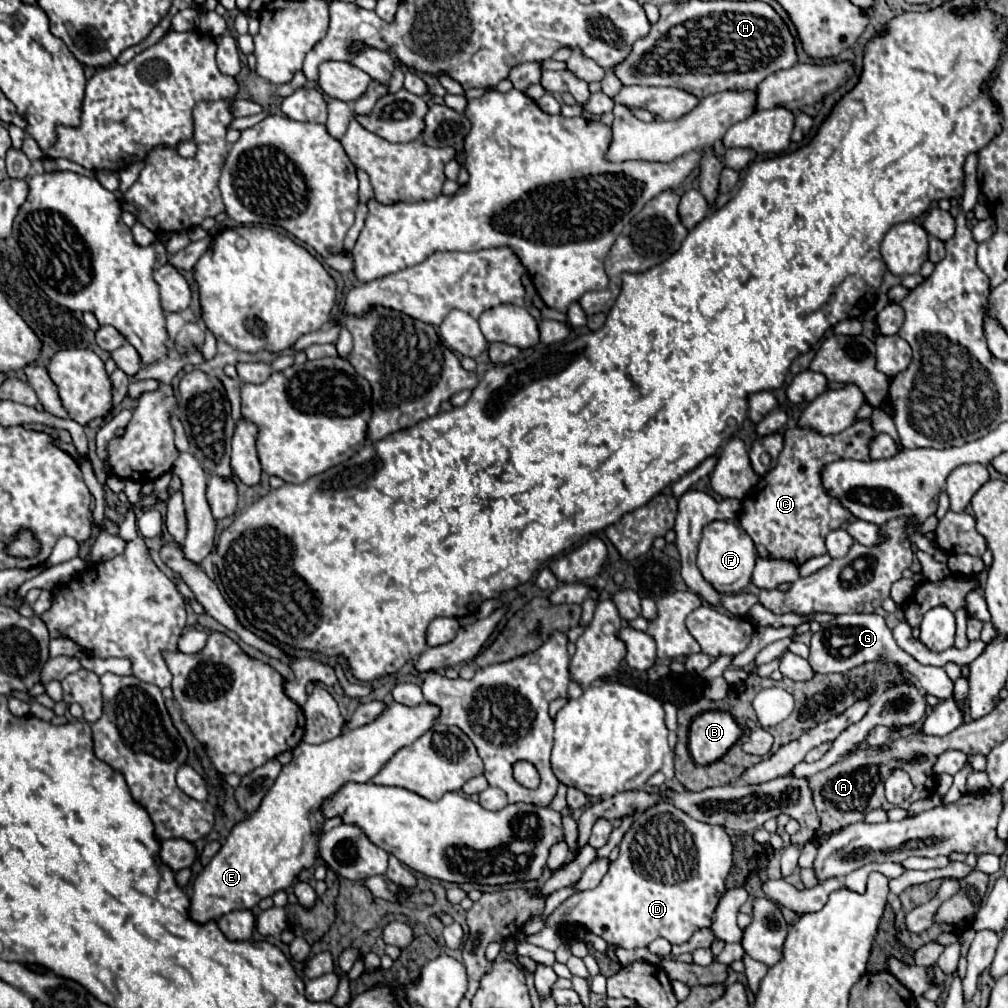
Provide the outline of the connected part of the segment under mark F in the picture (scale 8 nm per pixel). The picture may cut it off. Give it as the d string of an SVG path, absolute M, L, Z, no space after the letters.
M715 520L703 528L703 536L699 542L697 554L697 568L701 570L703 578L723 594L741 592L749 582L755 566L755 544L749 534L737 524L737 520Z

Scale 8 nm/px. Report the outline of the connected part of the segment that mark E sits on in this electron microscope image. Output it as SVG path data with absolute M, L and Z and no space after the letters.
M391 702L373 722L361 728L345 730L341 736L317 746L297 744L291 764L283 766L261 806L231 830L221 850L195 878L189 918L207 924L233 910L251 910L263 898L291 886L299 872L313 866L317 858L319 834L325 822L319 812L321 802L345 782L369 782L399 748L423 736L439 714L441 710L429 702L413 708Z

